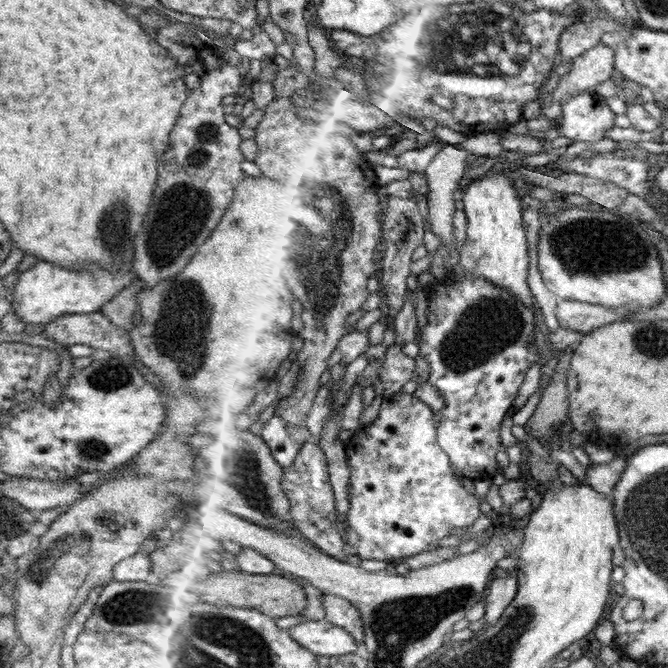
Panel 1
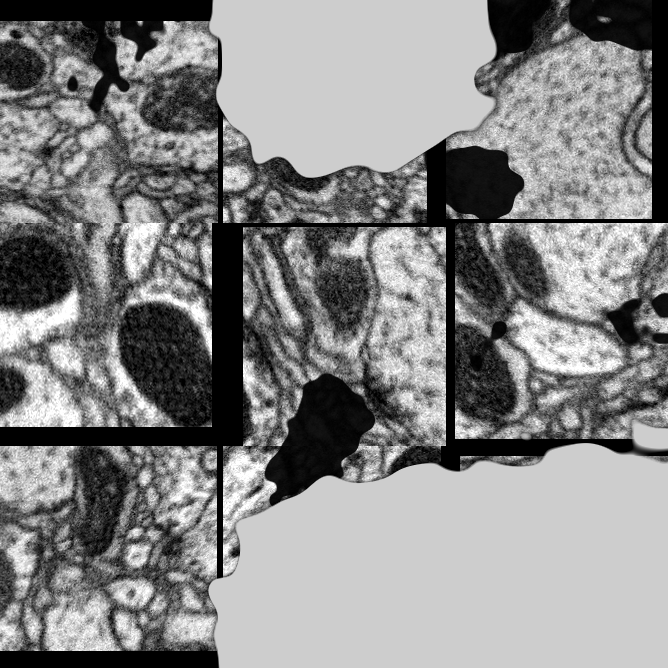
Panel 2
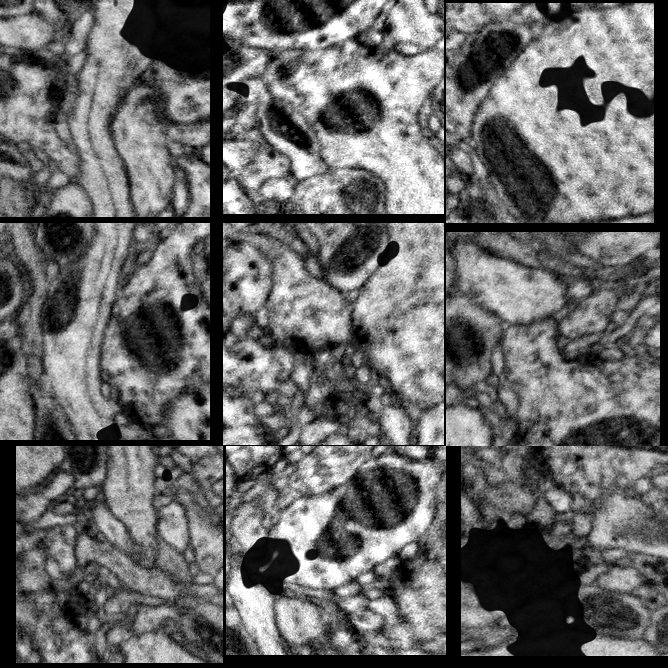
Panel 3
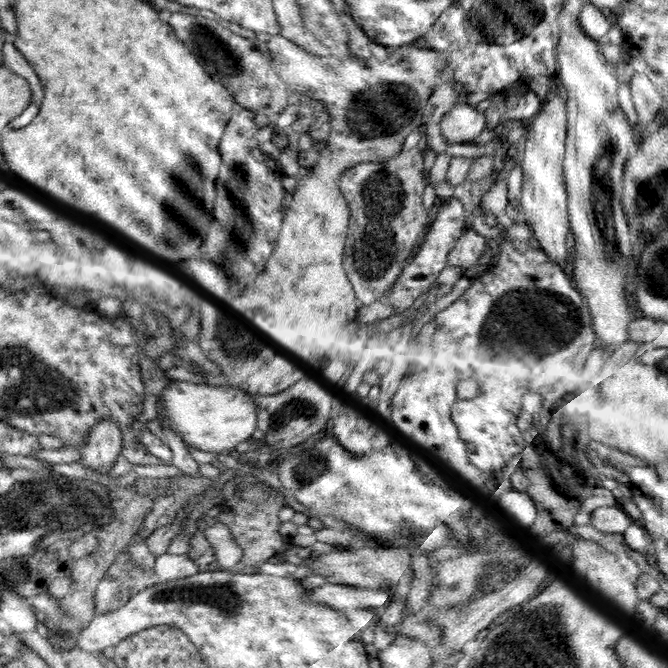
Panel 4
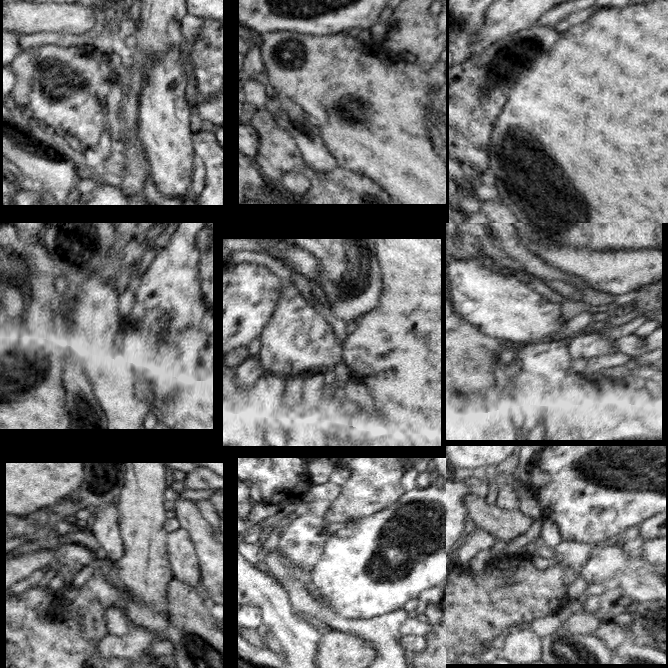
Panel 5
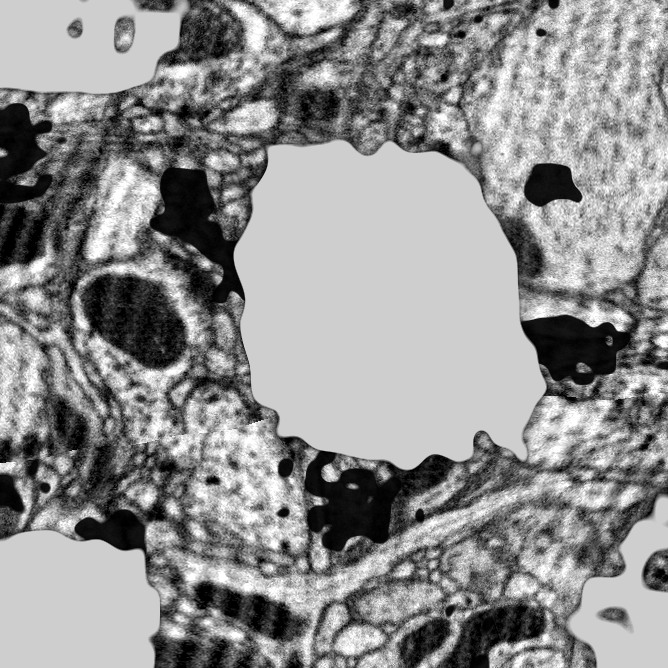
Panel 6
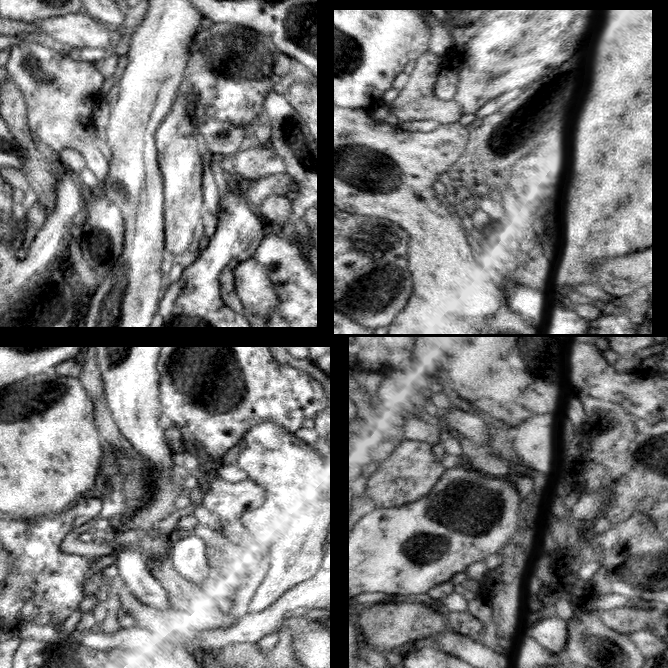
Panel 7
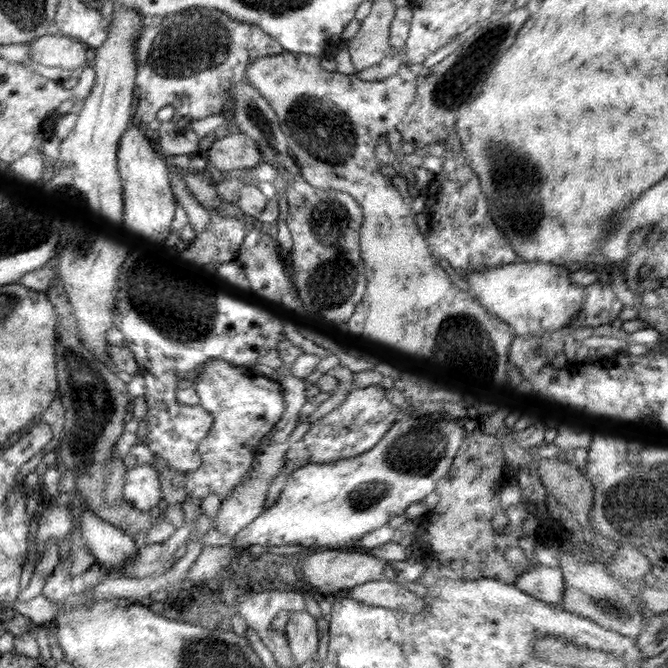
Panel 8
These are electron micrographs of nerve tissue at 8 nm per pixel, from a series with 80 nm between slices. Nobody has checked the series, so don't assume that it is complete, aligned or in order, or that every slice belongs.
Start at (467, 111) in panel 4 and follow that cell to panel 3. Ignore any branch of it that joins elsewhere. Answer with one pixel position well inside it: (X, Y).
(237, 153)

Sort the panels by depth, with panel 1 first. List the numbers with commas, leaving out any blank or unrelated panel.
1, 6, 2, 4, 8, 7, 3, 5

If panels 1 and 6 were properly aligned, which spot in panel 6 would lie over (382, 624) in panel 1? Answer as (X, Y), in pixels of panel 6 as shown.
(299, 626)

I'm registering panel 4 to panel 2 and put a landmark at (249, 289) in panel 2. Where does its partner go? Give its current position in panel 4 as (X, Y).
(471, 249)

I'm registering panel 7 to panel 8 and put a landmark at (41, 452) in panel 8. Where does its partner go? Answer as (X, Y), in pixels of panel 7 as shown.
(91, 520)

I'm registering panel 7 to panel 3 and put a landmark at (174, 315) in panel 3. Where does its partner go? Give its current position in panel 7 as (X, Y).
(224, 352)

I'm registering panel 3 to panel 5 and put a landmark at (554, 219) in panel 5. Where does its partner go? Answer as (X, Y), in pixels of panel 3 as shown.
(526, 184)

